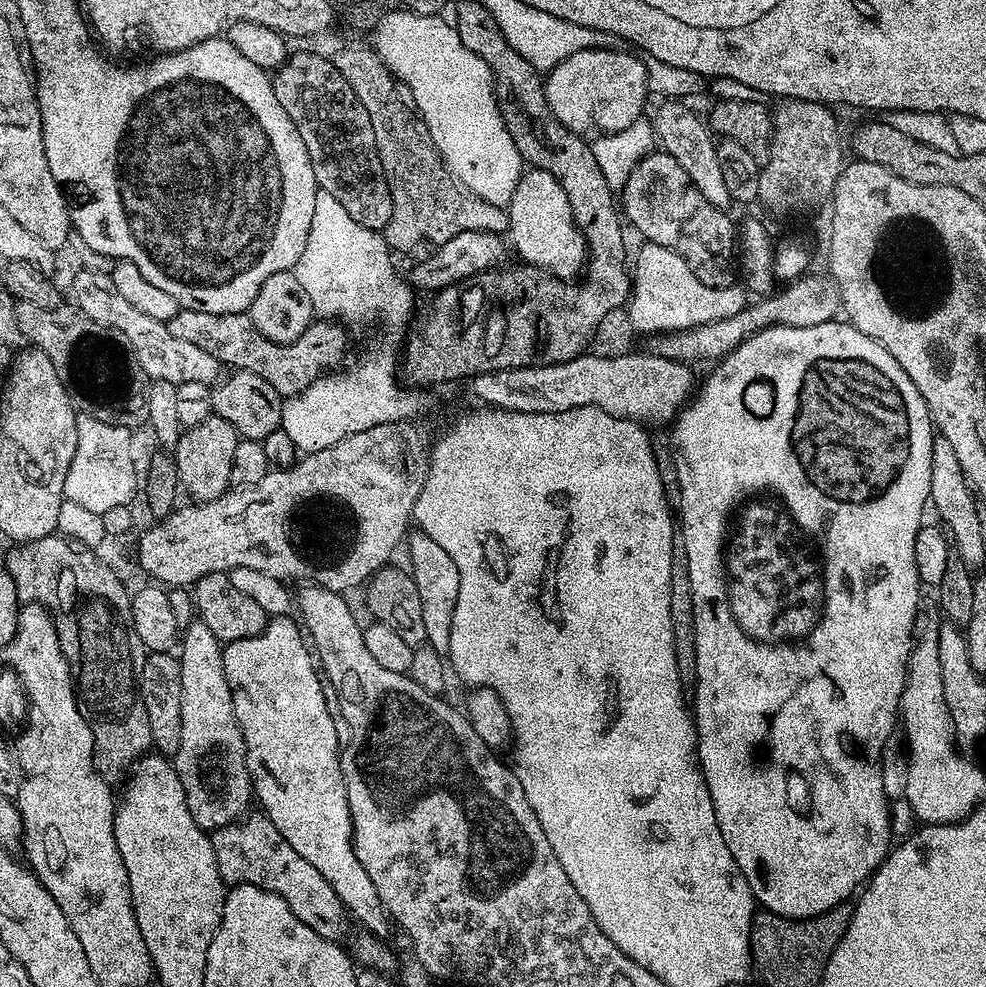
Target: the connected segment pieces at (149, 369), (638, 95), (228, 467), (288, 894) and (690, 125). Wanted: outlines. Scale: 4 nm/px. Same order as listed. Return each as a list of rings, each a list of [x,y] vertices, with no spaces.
[[[80,270],[72,280],[72,296],[75,307],[82,309],[90,318],[94,318],[94,322],[117,332],[132,347],[134,358],[138,366],[142,366],[149,381],[165,380],[174,385],[202,382],[211,386],[221,379],[222,365],[218,358],[206,354],[206,350],[193,346],[191,342],[174,338],[165,321],[150,318],[147,314],[142,314],[142,310],[130,306],[130,302],[126,302],[126,298],[118,294],[118,289],[115,288],[107,271]]]
[[[620,48],[578,50],[578,54],[570,54],[566,62],[558,62],[558,66],[554,66],[544,80],[546,102],[553,118],[577,134],[589,134],[588,132],[592,131],[592,133],[603,134],[626,130],[630,122],[641,119],[645,115],[644,103],[650,99],[648,75],[643,59],[639,55],[631,56],[624,51],[628,50]]]
[[[211,415],[198,426],[184,428],[180,433],[180,440],[174,449],[177,464],[177,478],[179,487],[188,495],[192,502],[214,500],[223,492],[229,491],[232,484],[232,467],[234,466],[234,450],[241,440],[234,426],[226,422],[221,416]]]
[[[257,814],[253,820],[248,819],[211,833],[214,858],[225,885],[249,884],[278,894],[278,898],[285,900],[290,910],[294,910],[314,934],[322,934],[327,940],[343,941],[350,917],[338,894],[334,894],[334,886],[330,886],[330,882],[326,882],[326,878],[322,878],[322,874],[318,874],[318,870],[314,870],[314,866],[310,866],[310,862],[306,862],[306,858],[282,838],[282,834],[278,834],[274,822],[270,822],[267,816]]]
[[[664,98],[659,101],[660,105],[656,108],[656,113],[650,116],[652,129],[656,132],[656,139],[659,147],[690,174],[690,182],[698,186],[698,194],[706,198],[716,208],[727,209],[730,201],[726,182],[722,179],[722,169],[718,166],[717,141],[710,131],[709,125],[692,108],[687,108],[685,101],[680,98]]]

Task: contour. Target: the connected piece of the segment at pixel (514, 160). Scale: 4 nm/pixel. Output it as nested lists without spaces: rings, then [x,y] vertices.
[[[407,10],[391,12],[371,29],[371,43],[406,89],[456,183],[486,202],[506,206],[520,181],[522,161],[496,105],[492,68],[462,44],[449,21],[447,24],[440,19],[444,18],[419,16]]]

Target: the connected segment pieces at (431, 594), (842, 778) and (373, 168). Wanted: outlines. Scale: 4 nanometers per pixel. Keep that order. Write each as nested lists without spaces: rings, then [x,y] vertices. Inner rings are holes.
[[[411,531],[406,540],[406,548],[407,544],[410,552],[408,566],[422,603],[422,620],[425,623],[427,645],[435,650],[439,657],[447,659],[450,652],[454,610],[457,608],[458,591],[461,586],[458,566],[455,565],[454,558],[450,558],[446,550],[424,532]]]
[[[835,318],[835,319],[833,319],[833,320],[830,320],[830,321],[828,321],[828,322],[826,322],[826,323],[825,323],[825,324],[824,324],[824,325],[818,325],[818,326],[802,326],[802,327],[801,327],[801,328],[795,328],[795,327],[794,327],[794,326],[788,326],[788,325],[774,325],[774,326],[772,326],[772,327],[771,327],[771,328],[766,328],[766,329],[762,329],[762,330],[761,330],[761,332],[758,332],[758,333],[755,333],[755,334],[753,334],[753,336],[750,336],[750,337],[747,337],[747,338],[746,338],[746,339],[745,339],[745,340],[744,340],[744,341],[743,341],[743,342],[742,342],[742,344],[741,344],[741,345],[740,345],[740,346],[738,346],[738,347],[737,347],[737,348],[736,348],[736,349],[735,349],[735,350],[733,350],[733,352],[732,352],[732,353],[730,353],[730,354],[729,354],[729,355],[728,355],[728,356],[725,356],[725,358],[723,358],[723,359],[721,359],[721,360],[720,360],[720,361],[719,361],[719,363],[717,363],[717,364],[716,364],[716,365],[715,365],[715,367],[713,367],[713,368],[716,368],[716,367],[717,367],[717,368],[716,368],[716,369],[714,369],[714,370],[713,370],[713,372],[712,372],[712,373],[710,373],[710,374],[709,374],[709,376],[708,376],[708,377],[706,377],[706,378],[705,378],[705,380],[704,380],[704,385],[702,385],[702,386],[701,386],[701,388],[700,388],[700,385],[699,385],[699,387],[697,387],[697,388],[696,388],[696,389],[695,389],[695,392],[694,392],[694,395],[693,395],[693,396],[692,396],[692,397],[691,397],[691,399],[689,399],[689,400],[688,400],[688,401],[687,401],[687,403],[685,403],[685,405],[684,405],[684,407],[683,407],[683,408],[681,408],[681,409],[680,409],[680,411],[679,411],[679,412],[677,412],[677,413],[676,413],[676,419],[675,419],[675,421],[674,421],[674,423],[673,423],[673,424],[672,424],[672,425],[671,425],[671,428],[670,428],[670,431],[672,431],[672,464],[673,464],[673,466],[674,466],[674,467],[676,467],[676,484],[677,484],[677,486],[678,486],[678,487],[680,487],[680,512],[679,512],[679,508],[678,508],[678,524],[679,524],[679,528],[678,528],[678,532],[679,532],[679,535],[680,535],[680,536],[681,536],[681,537],[682,537],[682,539],[683,539],[683,542],[684,542],[684,545],[685,545],[685,546],[686,546],[686,558],[687,558],[687,559],[688,559],[688,565],[689,565],[689,566],[690,566],[690,586],[691,586],[691,587],[692,587],[692,593],[693,593],[693,594],[694,594],[694,614],[695,614],[695,615],[696,615],[696,682],[695,682],[695,685],[694,685],[694,691],[696,691],[696,708],[695,708],[695,704],[694,704],[694,723],[695,723],[695,725],[696,725],[696,750],[697,750],[697,753],[698,753],[698,767],[699,767],[699,769],[700,769],[700,771],[701,771],[701,772],[703,772],[703,774],[704,774],[704,781],[705,781],[705,782],[706,782],[706,786],[707,786],[707,787],[708,787],[708,789],[709,789],[709,790],[710,790],[710,798],[711,798],[711,799],[712,799],[712,801],[713,801],[713,802],[714,802],[714,814],[715,814],[715,815],[716,815],[716,817],[717,817],[717,818],[718,818],[718,830],[722,830],[722,838],[723,838],[723,839],[724,839],[724,841],[725,841],[725,842],[726,842],[726,850],[730,850],[730,854],[731,854],[731,855],[732,855],[732,857],[733,857],[733,858],[734,858],[734,862],[738,862],[738,870],[742,870],[742,874],[743,874],[743,875],[744,875],[744,877],[745,877],[745,878],[746,878],[746,882],[750,882],[750,890],[751,890],[751,891],[752,891],[752,894],[753,894],[753,896],[755,896],[755,897],[756,897],[756,903],[757,903],[757,905],[759,905],[759,907],[760,907],[760,908],[761,908],[761,909],[764,909],[764,910],[767,910],[767,911],[770,911],[770,912],[773,912],[773,913],[774,913],[774,914],[778,914],[778,915],[779,915],[779,916],[785,916],[785,917],[786,917],[786,918],[790,918],[790,919],[791,919],[791,920],[805,920],[805,919],[806,919],[806,918],[810,918],[810,917],[811,917],[811,916],[814,916],[814,915],[816,915],[816,913],[817,913],[817,912],[825,912],[825,911],[826,911],[826,910],[830,910],[830,909],[831,909],[831,908],[833,908],[833,907],[834,907],[834,906],[838,906],[838,905],[839,905],[839,904],[843,904],[843,903],[845,903],[845,902],[848,902],[848,901],[851,901],[851,900],[852,900],[852,899],[853,899],[853,897],[855,897],[855,896],[856,896],[856,895],[857,895],[857,892],[858,892],[858,889],[859,889],[859,888],[860,888],[860,887],[861,887],[861,885],[863,885],[863,884],[864,884],[864,883],[865,883],[865,881],[867,881],[867,880],[868,880],[868,879],[869,879],[869,877],[871,877],[871,875],[872,875],[872,873],[873,873],[873,872],[875,872],[875,871],[876,871],[876,869],[877,869],[877,868],[879,868],[879,866],[880,866],[880,863],[882,863],[882,862],[883,862],[883,861],[884,861],[884,860],[885,860],[885,858],[886,858],[886,857],[888,857],[888,853],[889,853],[889,851],[890,851],[890,849],[891,849],[891,848],[892,848],[892,847],[893,847],[893,844],[894,844],[894,837],[893,837],[893,835],[892,835],[892,818],[891,818],[891,815],[890,815],[890,801],[889,801],[889,799],[888,799],[888,796],[887,796],[887,795],[886,795],[886,793],[884,793],[884,791],[883,791],[883,790],[882,790],[882,770],[881,770],[881,769],[880,769],[880,755],[881,755],[881,754],[882,754],[882,750],[883,750],[883,749],[884,749],[884,743],[885,743],[885,742],[886,742],[886,738],[887,738],[887,737],[888,737],[888,735],[890,735],[890,733],[892,733],[892,732],[893,732],[893,731],[894,731],[894,729],[895,729],[895,728],[896,728],[896,727],[897,727],[897,724],[898,724],[898,713],[899,713],[899,712],[900,712],[900,699],[901,699],[901,698],[902,698],[902,694],[903,694],[903,693],[904,693],[904,682],[905,682],[905,680],[907,680],[907,678],[908,678],[908,659],[910,659],[910,658],[911,658],[911,656],[912,656],[912,646],[913,646],[913,643],[914,643],[914,630],[913,630],[913,632],[912,632],[912,627],[914,627],[914,626],[915,626],[915,624],[916,624],[916,626],[915,626],[915,628],[916,628],[916,627],[917,627],[917,624],[918,624],[918,613],[919,613],[919,611],[920,611],[920,600],[919,600],[919,588],[920,588],[920,585],[921,585],[921,580],[920,580],[920,578],[919,578],[919,574],[918,574],[918,567],[917,567],[917,566],[916,566],[916,565],[915,565],[915,560],[914,560],[914,554],[915,554],[915,538],[916,538],[916,535],[917,535],[917,534],[918,534],[918,532],[919,532],[919,530],[920,530],[920,528],[921,528],[921,525],[922,525],[922,521],[923,521],[923,520],[924,520],[924,519],[922,519],[922,518],[923,518],[923,516],[924,516],[924,507],[925,507],[925,508],[926,508],[926,509],[927,509],[927,508],[928,508],[928,507],[929,507],[929,504],[930,504],[930,474],[931,474],[931,473],[932,473],[932,442],[933,442],[933,439],[934,439],[934,421],[933,421],[933,418],[932,418],[932,416],[931,416],[931,414],[929,414],[929,412],[928,412],[928,407],[927,407],[927,406],[926,406],[926,402],[925,402],[925,401],[924,401],[924,400],[923,400],[923,398],[922,398],[922,397],[920,397],[920,395],[919,395],[919,394],[918,394],[918,386],[914,386],[914,382],[910,382],[910,378],[909,378],[909,377],[908,377],[908,375],[907,375],[907,374],[906,374],[906,370],[902,370],[902,366],[898,366],[898,362],[897,362],[897,361],[896,361],[896,359],[894,359],[894,358],[893,358],[893,357],[892,357],[892,356],[891,356],[891,354],[889,354],[889,353],[888,353],[888,351],[886,351],[886,349],[885,349],[885,348],[884,348],[884,347],[883,347],[883,346],[882,346],[882,345],[881,345],[881,344],[879,344],[879,343],[878,343],[878,342],[874,342],[874,338],[866,338],[866,334],[862,334],[862,330],[858,330],[858,329],[857,329],[857,328],[856,328],[856,327],[855,327],[855,326],[853,326],[853,324],[850,324],[850,323],[847,323],[847,322],[841,322],[841,324],[839,324],[839,322],[840,322],[840,320],[839,320],[839,319],[836,319],[836,318]]]
[[[293,51],[284,65],[275,69],[272,89],[298,134],[302,134],[302,142],[306,142],[319,191],[334,194],[354,222],[380,232],[390,222],[392,195],[378,158],[370,114],[357,102],[350,82],[342,78],[327,55]]]

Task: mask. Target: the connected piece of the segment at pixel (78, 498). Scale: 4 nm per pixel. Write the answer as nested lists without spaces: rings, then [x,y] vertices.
[[[87,414],[77,415],[76,425],[78,446],[74,450],[74,462],[70,462],[70,474],[66,474],[66,499],[101,514],[113,506],[131,505],[132,499],[136,494],[138,496],[138,477],[134,461],[130,458],[131,431],[122,426],[98,422],[98,418]]]

